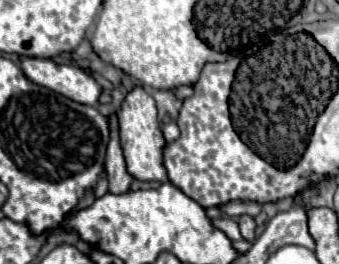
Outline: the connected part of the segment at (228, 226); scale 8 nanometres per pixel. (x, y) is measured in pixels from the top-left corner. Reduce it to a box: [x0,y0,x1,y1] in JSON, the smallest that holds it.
[213,215,243,241]

